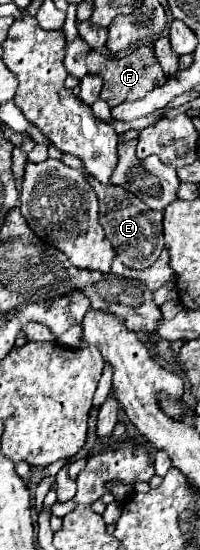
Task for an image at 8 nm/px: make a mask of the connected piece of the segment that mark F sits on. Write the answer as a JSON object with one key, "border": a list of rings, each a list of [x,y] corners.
{"border":[[[138,45],[136,49],[124,53],[124,57],[104,57],[100,53],[90,53],[86,57],[86,65],[90,73],[98,73],[104,77],[104,89],[100,93],[100,99],[104,99],[110,107],[124,103],[124,101],[136,101],[146,97],[148,91],[152,91],[154,87],[166,85],[168,77],[164,75],[156,55],[154,55],[154,45]]]}

